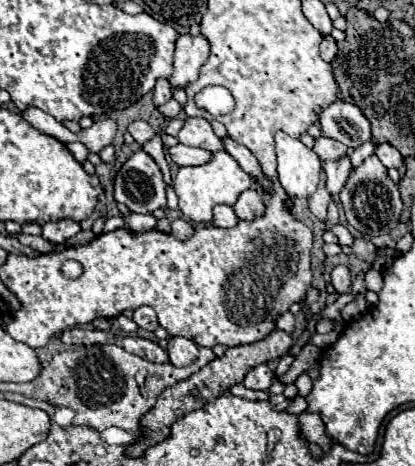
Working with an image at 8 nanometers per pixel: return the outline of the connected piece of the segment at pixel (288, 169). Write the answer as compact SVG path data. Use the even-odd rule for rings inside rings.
M285 132L275 134L277 178L289 198L309 198L319 184L321 162L311 148Z

